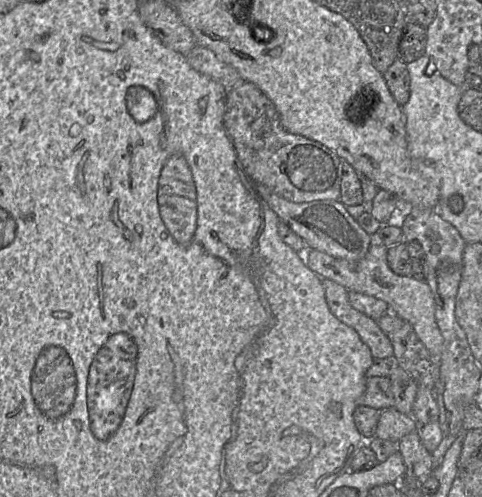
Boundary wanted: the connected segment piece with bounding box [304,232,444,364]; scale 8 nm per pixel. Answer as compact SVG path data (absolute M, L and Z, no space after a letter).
M376 232L371 235L371 245L366 256L358 262L337 259L315 249L308 249L304 255L307 266L322 279L333 280L349 291L384 300L391 312L411 324L431 356L439 358L441 364L444 338L436 322L435 301L430 286L426 281L394 273L387 262L387 249Z

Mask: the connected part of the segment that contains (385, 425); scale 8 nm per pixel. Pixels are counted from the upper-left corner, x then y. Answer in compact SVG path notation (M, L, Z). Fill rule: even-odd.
M394 407L381 410L375 436L398 443L404 436L418 430L419 424L411 415L397 411Z

